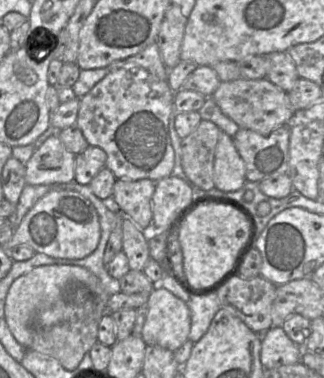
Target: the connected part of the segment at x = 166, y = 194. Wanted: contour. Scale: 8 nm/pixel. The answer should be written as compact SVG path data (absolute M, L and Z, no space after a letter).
M170 175L156 181L152 196L152 213L155 233L174 233L180 226L187 211L200 199L186 181Z

